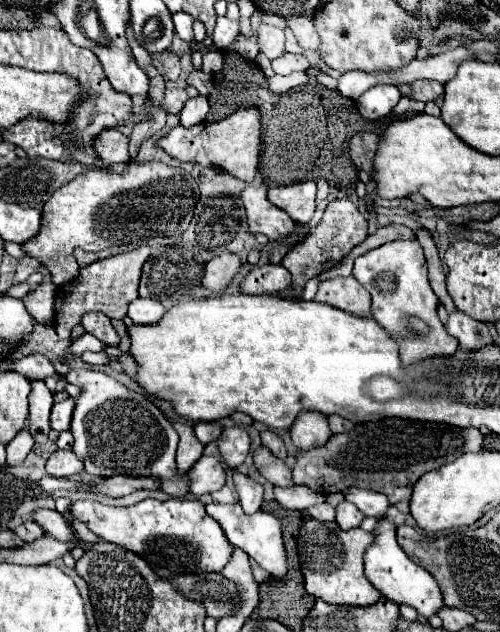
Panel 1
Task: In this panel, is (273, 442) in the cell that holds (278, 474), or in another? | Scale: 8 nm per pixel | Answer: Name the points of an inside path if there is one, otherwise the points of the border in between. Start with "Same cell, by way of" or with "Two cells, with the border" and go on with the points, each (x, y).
Two cells, with the border (262, 446), (268, 448), (268, 450), (270, 450), (270, 452), (272, 452), (272, 454), (276, 456), (276, 458), (286, 461)

